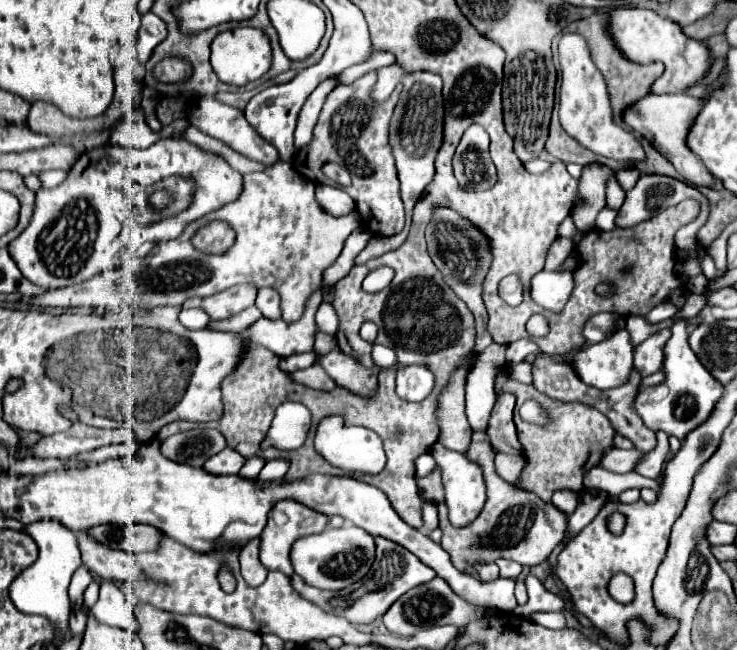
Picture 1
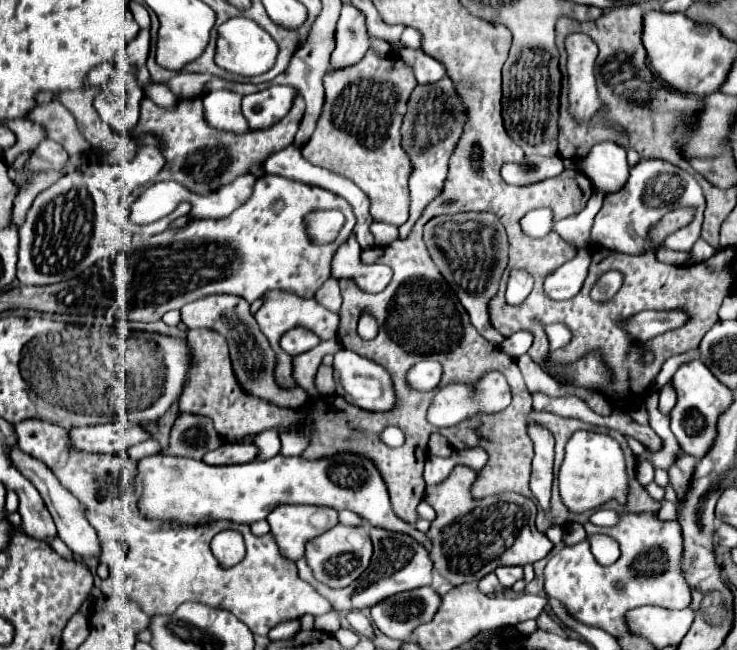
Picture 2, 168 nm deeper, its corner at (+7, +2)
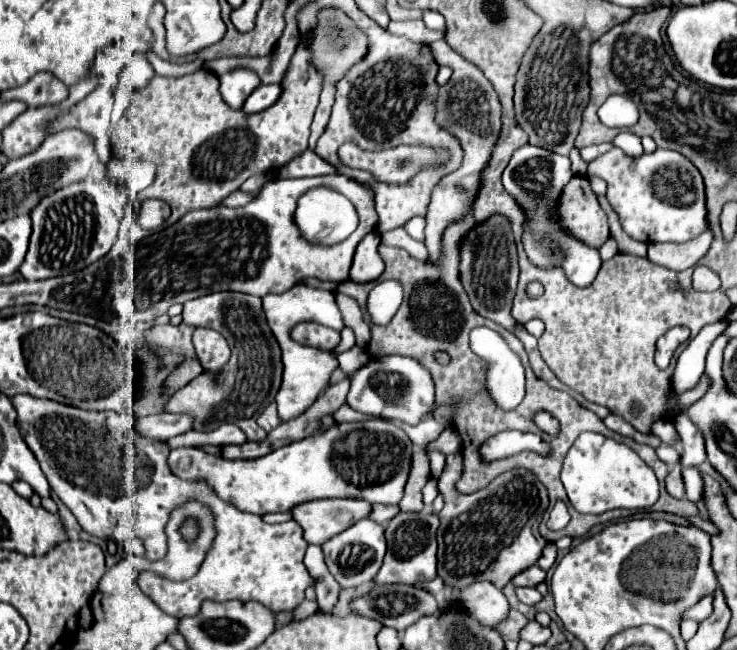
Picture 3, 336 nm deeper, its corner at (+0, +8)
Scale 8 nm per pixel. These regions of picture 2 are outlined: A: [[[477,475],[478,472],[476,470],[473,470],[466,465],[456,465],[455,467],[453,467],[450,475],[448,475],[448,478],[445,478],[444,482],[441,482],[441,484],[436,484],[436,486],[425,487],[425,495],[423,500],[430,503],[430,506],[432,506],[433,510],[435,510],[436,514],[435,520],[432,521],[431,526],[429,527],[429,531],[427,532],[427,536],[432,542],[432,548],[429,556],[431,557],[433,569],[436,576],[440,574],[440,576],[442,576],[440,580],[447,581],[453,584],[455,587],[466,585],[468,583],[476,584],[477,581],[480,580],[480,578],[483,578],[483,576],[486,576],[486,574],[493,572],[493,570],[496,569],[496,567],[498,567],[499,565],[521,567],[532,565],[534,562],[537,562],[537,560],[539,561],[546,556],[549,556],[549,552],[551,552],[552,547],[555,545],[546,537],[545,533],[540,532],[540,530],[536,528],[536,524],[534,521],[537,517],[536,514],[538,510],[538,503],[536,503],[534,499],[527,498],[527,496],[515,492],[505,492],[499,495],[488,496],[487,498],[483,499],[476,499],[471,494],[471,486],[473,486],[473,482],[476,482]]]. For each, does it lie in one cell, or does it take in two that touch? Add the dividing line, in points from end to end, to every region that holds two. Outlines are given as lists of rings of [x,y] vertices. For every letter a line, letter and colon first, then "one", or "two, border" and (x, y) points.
A: one

